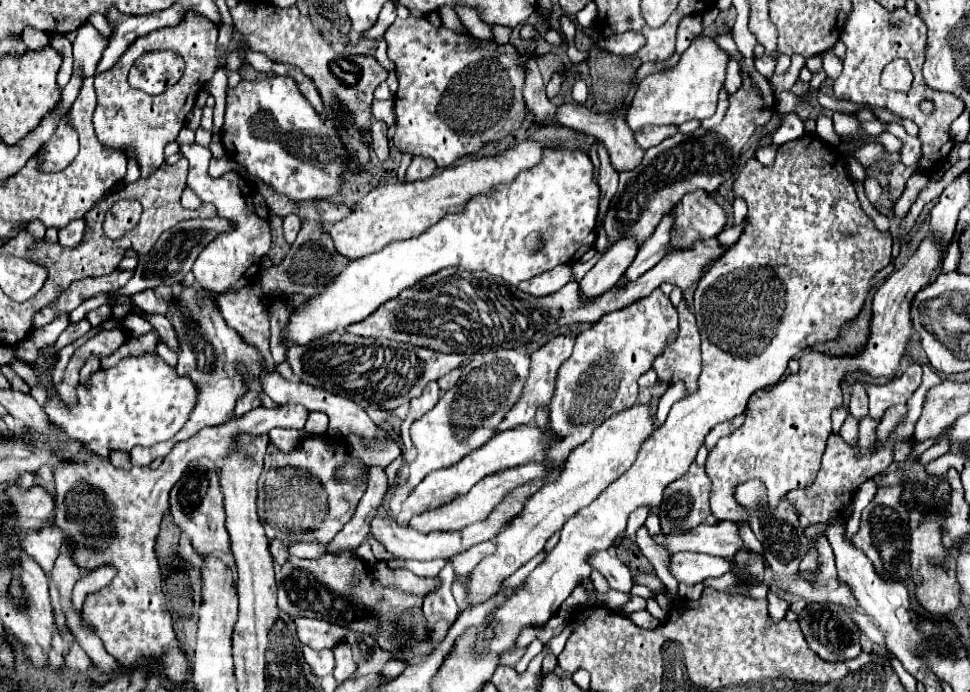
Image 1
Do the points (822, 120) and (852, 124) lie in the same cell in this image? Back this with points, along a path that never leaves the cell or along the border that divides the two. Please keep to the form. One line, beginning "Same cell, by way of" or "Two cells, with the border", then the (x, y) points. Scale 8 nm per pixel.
Two cells, with the border (831, 117), (834, 122), (834, 128), (837, 134), (843, 138)

